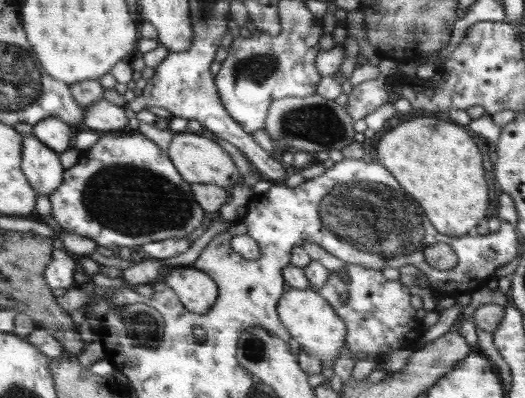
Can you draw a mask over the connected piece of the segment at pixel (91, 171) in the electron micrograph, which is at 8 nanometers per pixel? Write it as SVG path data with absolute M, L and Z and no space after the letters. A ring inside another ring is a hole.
M128 130L125 132L106 133L97 145L94 145L90 150L81 151L78 162L67 170L65 183L54 191L50 196L50 200L52 201L52 214L63 231L86 236L94 240L98 245L109 247L117 252L123 247L139 247L147 243L153 243L153 241L183 239L187 237L193 229L197 229L199 225L201 225L205 213L203 213L203 208L197 204L196 197L191 193L191 188L192 185L189 185L188 180L185 180L184 176L177 171L175 164L172 162L172 158L167 157L165 153L161 153L161 149L159 149L157 143L153 143L151 139L147 139L147 137L141 135L141 133Z

